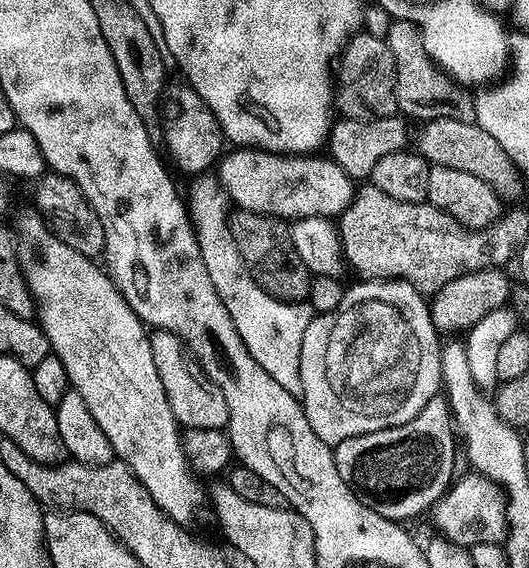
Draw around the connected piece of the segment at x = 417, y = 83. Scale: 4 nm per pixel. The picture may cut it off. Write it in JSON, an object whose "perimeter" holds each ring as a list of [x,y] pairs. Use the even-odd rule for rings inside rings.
{"perimeter":[[[393,21],[385,38],[388,50],[392,50],[396,86],[394,97],[398,100],[398,112],[411,121],[425,122],[436,118],[456,118],[456,122],[476,121],[474,109],[475,97],[468,96],[463,87],[457,86],[442,70],[436,67],[433,60],[422,48],[422,37],[412,22]],[[411,116],[411,117],[410,117]]]}

